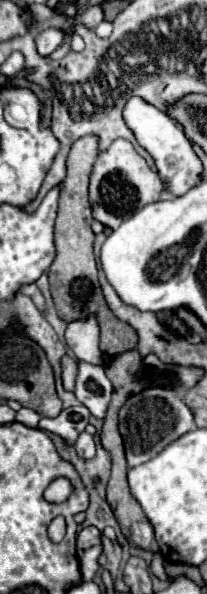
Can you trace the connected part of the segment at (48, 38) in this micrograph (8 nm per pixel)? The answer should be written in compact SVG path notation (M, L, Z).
M47 28L47 30L43 30L43 32L39 32L37 34L37 38L35 38L35 48L37 48L37 52L41 54L41 56L47 56L47 54L51 54L61 42L63 42L63 30L57 30L57 28Z

